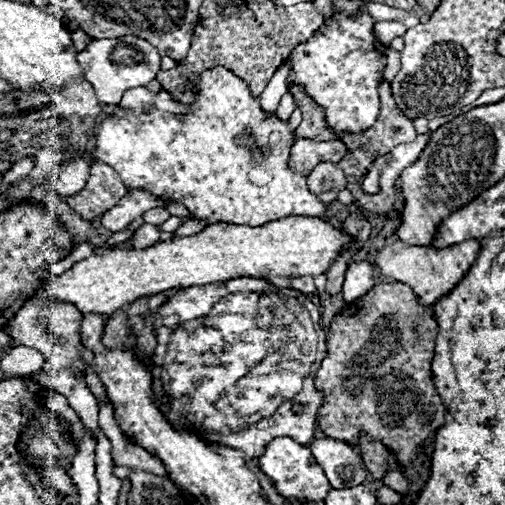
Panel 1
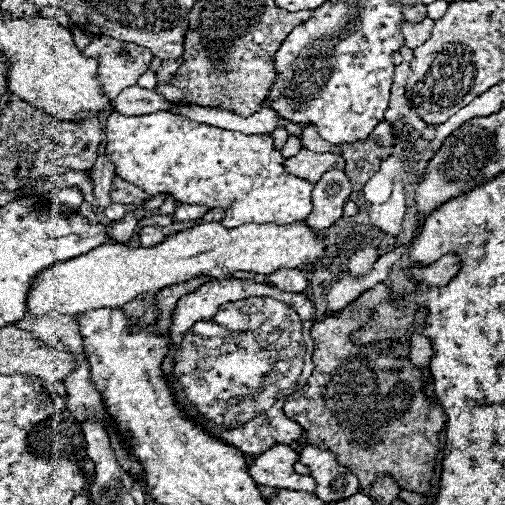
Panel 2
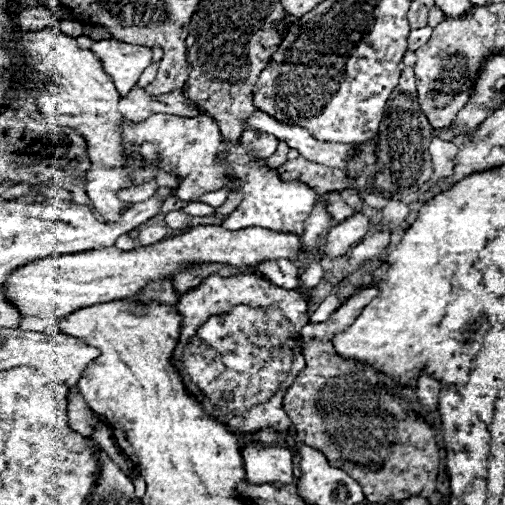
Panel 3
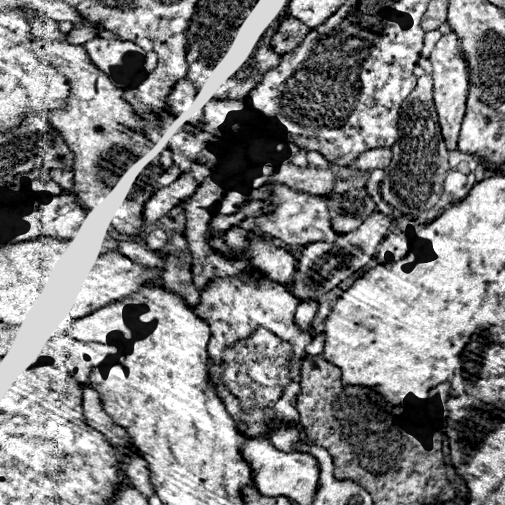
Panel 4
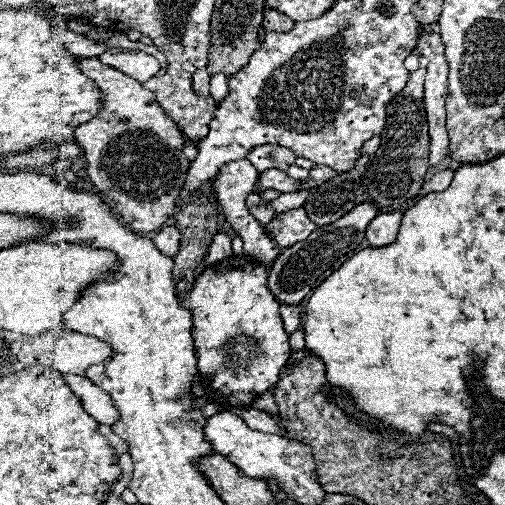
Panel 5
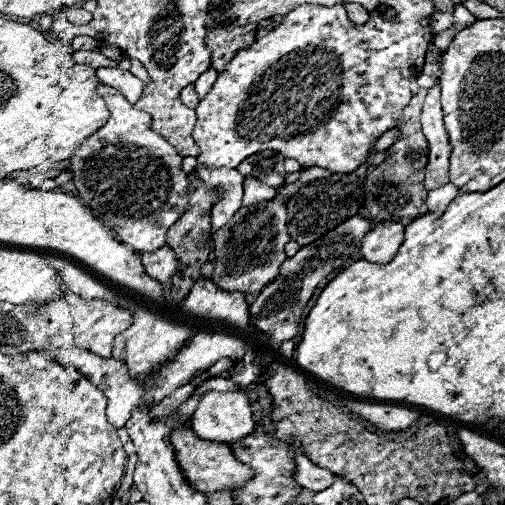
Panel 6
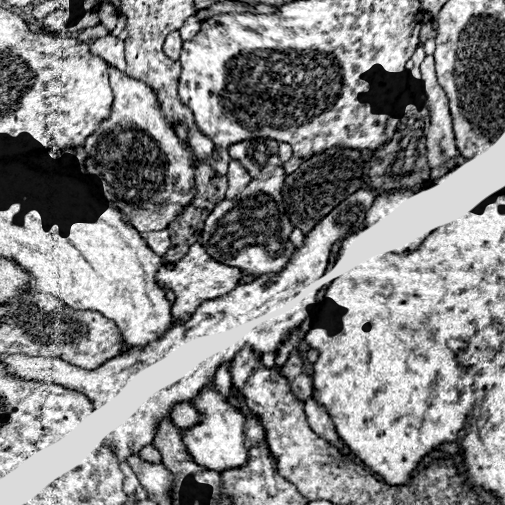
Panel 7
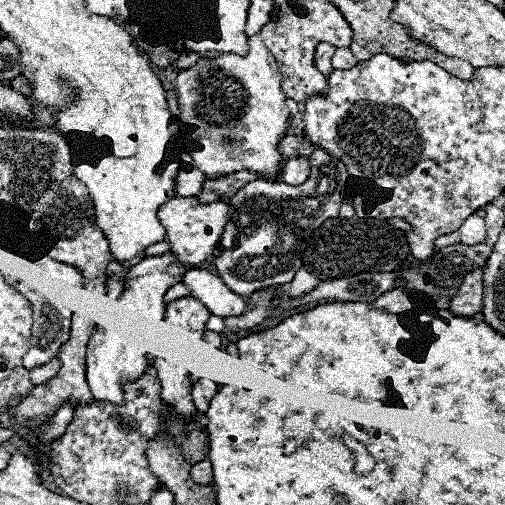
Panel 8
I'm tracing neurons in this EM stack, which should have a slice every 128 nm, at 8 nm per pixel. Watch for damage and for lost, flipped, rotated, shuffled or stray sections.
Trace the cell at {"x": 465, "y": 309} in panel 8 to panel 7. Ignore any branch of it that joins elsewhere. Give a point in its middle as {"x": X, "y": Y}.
{"x": 441, "y": 150}

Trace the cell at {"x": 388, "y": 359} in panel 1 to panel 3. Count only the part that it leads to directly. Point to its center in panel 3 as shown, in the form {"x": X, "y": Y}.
{"x": 342, "y": 408}

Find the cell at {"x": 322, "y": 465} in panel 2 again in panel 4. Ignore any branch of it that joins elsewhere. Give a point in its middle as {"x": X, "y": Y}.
{"x": 337, "y": 504}

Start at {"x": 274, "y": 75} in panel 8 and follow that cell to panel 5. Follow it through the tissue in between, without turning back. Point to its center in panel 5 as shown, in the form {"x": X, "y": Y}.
{"x": 135, "y": 150}

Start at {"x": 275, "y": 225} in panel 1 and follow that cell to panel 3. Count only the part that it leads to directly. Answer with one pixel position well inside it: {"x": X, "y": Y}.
{"x": 45, "y": 291}

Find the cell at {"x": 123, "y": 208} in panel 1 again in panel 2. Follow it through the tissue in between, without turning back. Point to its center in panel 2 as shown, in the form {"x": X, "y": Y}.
{"x": 123, "y": 230}

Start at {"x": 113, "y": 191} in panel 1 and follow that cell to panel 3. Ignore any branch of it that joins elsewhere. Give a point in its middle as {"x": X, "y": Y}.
{"x": 134, "y": 195}

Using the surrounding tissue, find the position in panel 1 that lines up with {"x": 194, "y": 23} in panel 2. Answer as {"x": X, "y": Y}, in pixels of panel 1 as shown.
{"x": 199, "y": 25}

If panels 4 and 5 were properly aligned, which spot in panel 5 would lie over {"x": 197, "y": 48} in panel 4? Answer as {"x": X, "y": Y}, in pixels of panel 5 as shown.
{"x": 206, "y": 46}

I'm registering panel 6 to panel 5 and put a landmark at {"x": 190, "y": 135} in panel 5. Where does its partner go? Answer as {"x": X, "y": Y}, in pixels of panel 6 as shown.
{"x": 177, "y": 155}

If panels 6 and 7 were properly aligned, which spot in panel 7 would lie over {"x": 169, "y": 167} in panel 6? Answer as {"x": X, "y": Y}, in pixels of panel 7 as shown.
{"x": 163, "y": 154}

